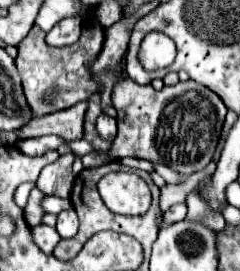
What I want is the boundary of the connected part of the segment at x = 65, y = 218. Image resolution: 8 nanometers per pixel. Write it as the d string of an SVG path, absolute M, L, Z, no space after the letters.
M70 208L70 210L64 210L58 214L58 224L56 224L56 230L60 234L60 238L72 238L76 232L78 232L78 216L76 212Z

